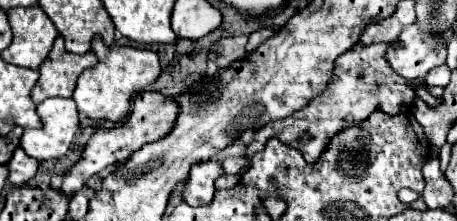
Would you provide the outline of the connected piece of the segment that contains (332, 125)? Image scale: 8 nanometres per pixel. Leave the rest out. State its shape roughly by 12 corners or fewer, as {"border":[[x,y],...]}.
{"border":[[394,43],[356,45],[336,59],[326,93],[254,133],[314,163],[334,133],[374,109],[408,111],[426,81],[392,73]]}

